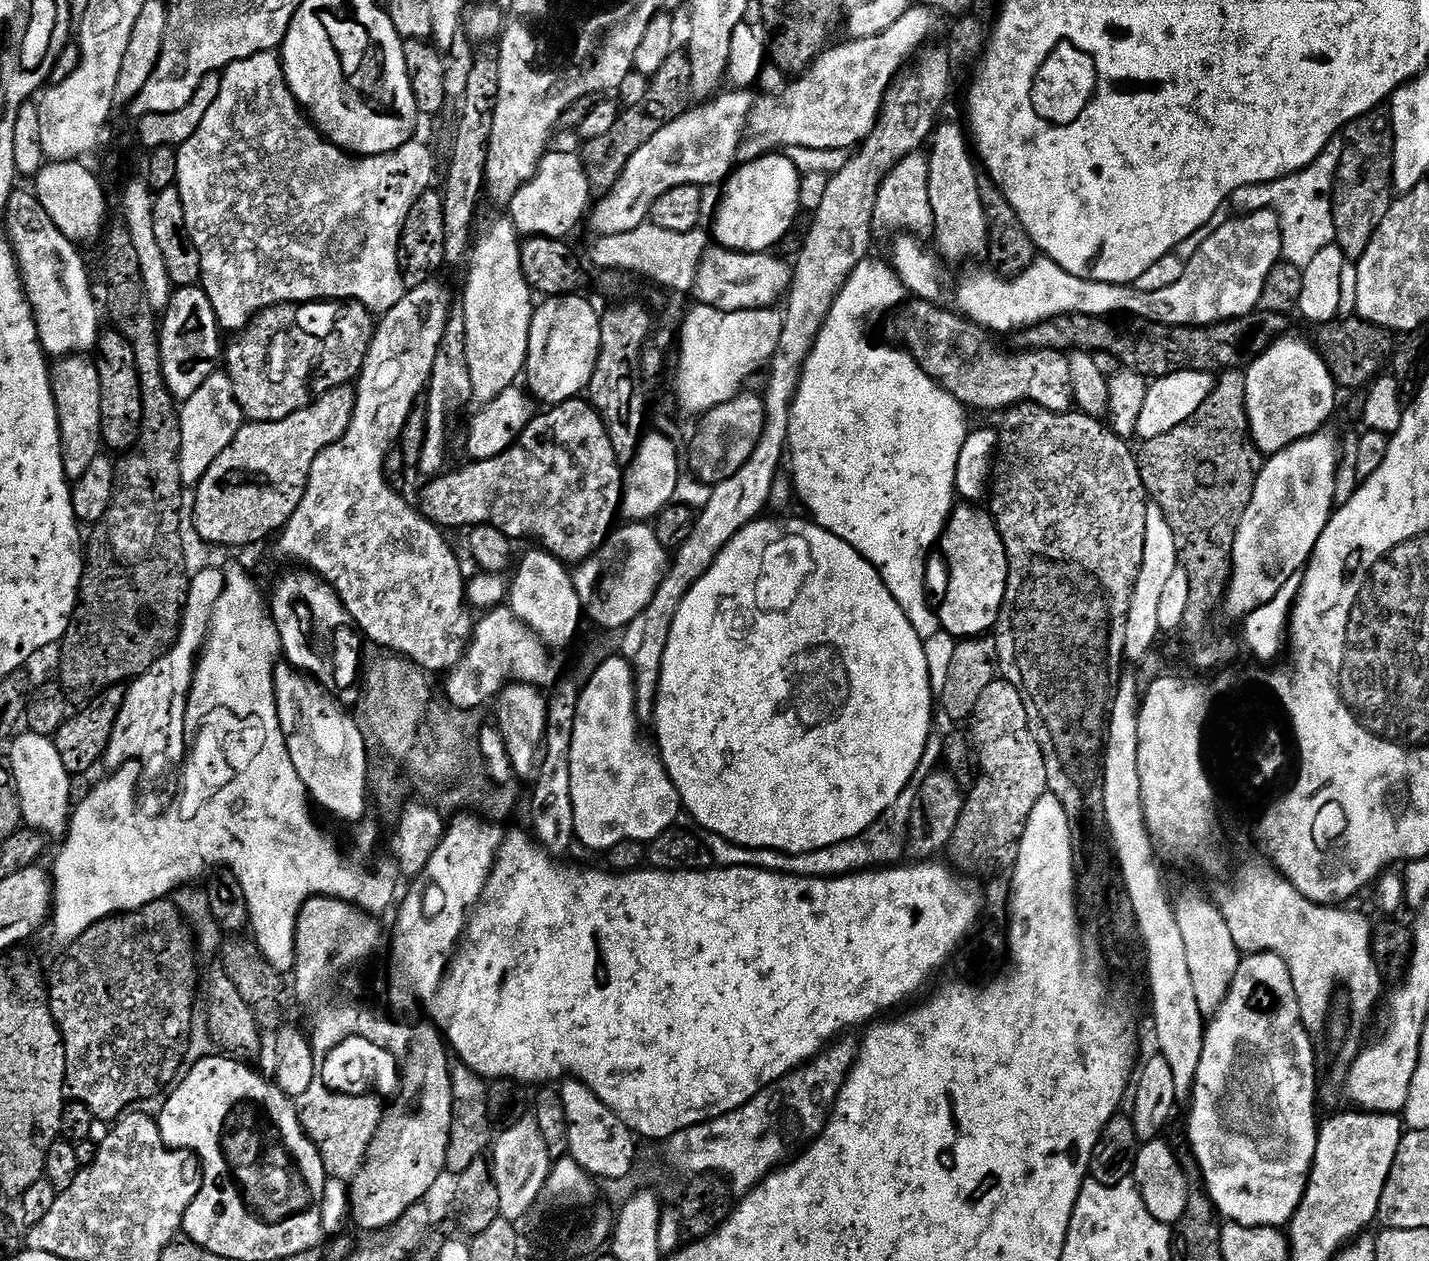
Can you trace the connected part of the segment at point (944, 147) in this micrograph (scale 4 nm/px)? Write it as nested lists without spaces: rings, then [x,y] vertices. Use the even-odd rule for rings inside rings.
[[[942,124],[932,133],[932,149],[928,148],[926,152],[929,162],[929,200],[935,225],[934,248],[945,261],[968,260],[971,256],[980,256],[983,252],[985,255],[989,251],[990,221],[984,200],[980,197],[982,180],[976,177],[976,170],[972,166],[973,153],[965,129],[963,132],[956,124]]]

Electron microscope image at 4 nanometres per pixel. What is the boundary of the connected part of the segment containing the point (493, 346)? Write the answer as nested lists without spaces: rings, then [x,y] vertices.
[[[510,219],[494,221],[485,236],[478,236],[470,248],[472,261],[468,264],[468,281],[464,284],[462,327],[472,383],[471,395],[485,402],[510,387],[517,379],[516,372],[525,371],[534,290],[522,274],[522,244]]]

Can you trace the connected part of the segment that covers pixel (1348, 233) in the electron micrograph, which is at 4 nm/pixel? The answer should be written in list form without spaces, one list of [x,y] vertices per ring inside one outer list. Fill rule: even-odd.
[[[1373,110],[1367,116],[1357,116],[1343,125],[1344,145],[1340,148],[1334,167],[1334,183],[1330,197],[1333,218],[1336,221],[1335,243],[1344,251],[1345,261],[1359,261],[1366,250],[1368,237],[1378,223],[1376,203],[1380,191],[1390,184],[1392,159],[1392,126],[1383,111]],[[1336,182],[1336,185],[1334,185]]]

